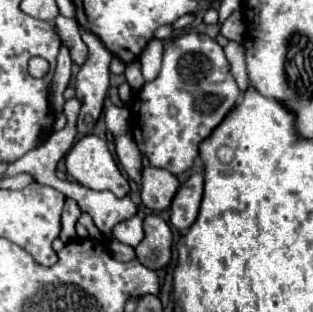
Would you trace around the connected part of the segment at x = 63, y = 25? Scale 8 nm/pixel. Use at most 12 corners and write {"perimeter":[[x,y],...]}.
{"perimeter":[[73,18],[53,20],[61,44],[69,48],[71,60],[81,66],[87,46]]}

